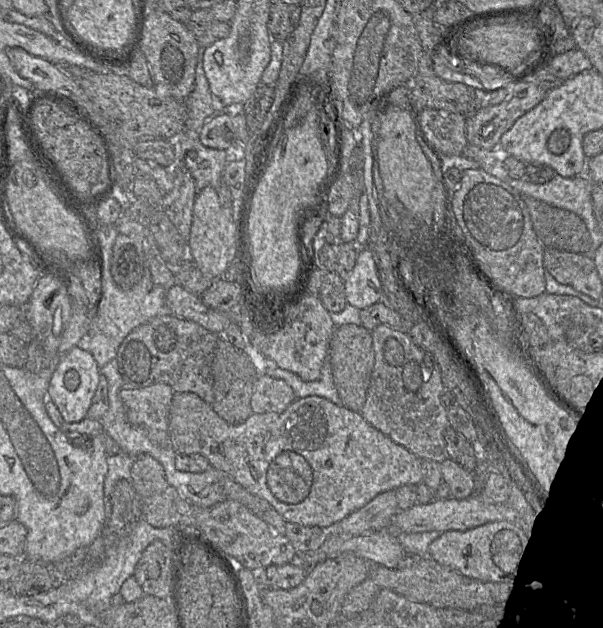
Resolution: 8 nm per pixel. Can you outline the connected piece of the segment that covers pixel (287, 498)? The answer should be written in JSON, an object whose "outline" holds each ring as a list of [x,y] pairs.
{"outline":[[[176,392],[172,397],[169,409],[169,435],[172,441],[172,448],[176,453],[184,453],[188,456],[194,453],[202,454],[208,459],[210,466],[223,471],[250,493],[268,501],[286,522],[293,522],[307,527],[320,527],[324,530],[332,530],[340,521],[367,505],[377,495],[386,491],[394,491],[405,485],[417,486],[424,481],[422,459],[374,428],[363,418],[361,413],[353,412],[342,405],[336,405],[320,396],[308,396],[296,399],[282,412],[260,414],[252,412],[243,423],[232,425],[214,411],[212,404],[205,402],[197,394],[192,392]]]}

